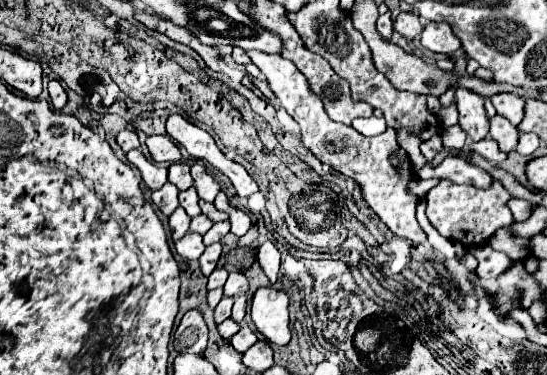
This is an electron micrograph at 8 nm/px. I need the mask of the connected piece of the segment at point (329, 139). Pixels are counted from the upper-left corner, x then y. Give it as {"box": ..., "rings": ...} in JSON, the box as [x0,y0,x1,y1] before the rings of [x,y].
{"box":[247,51,427,243],"rings":[[[247,51],[251,61],[263,71],[263,75],[269,81],[271,91],[277,95],[281,101],[283,109],[299,123],[301,133],[303,133],[303,145],[325,165],[333,167],[335,171],[343,173],[345,177],[351,177],[363,193],[365,203],[371,207],[371,211],[399,237],[405,237],[413,243],[425,243],[427,235],[419,227],[415,219],[415,207],[417,207],[417,197],[407,193],[407,183],[413,181],[413,173],[407,173],[407,181],[393,165],[389,165],[389,153],[401,153],[405,157],[405,151],[399,149],[395,141],[395,129],[387,129],[383,135],[377,137],[363,137],[349,125],[341,125],[333,119],[323,109],[323,101],[319,95],[315,95],[309,87],[309,81],[305,75],[295,67],[293,61],[281,57],[281,55],[271,55],[263,51]]]}

